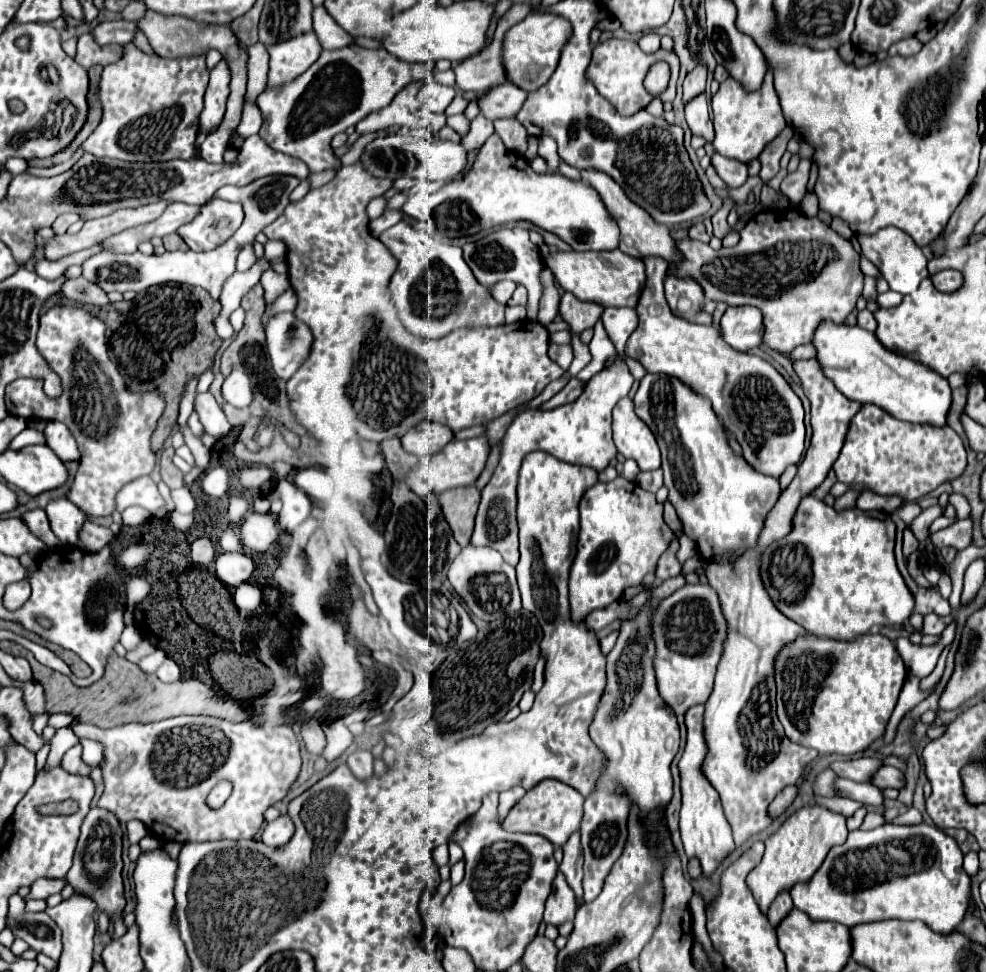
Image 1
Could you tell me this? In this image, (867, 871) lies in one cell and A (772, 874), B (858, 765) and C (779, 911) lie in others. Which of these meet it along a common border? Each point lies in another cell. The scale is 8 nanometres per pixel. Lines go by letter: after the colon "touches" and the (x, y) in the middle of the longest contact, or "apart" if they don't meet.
A: touches (822, 863)
B: apart
C: touches (791, 898)

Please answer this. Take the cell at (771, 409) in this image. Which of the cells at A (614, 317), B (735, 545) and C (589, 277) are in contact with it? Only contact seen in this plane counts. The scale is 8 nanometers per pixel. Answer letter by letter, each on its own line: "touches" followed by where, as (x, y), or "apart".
A: touches (632, 331)
B: touches (682, 382)
C: touches (645, 282)

